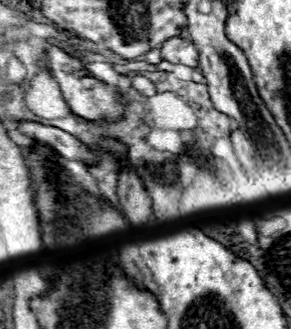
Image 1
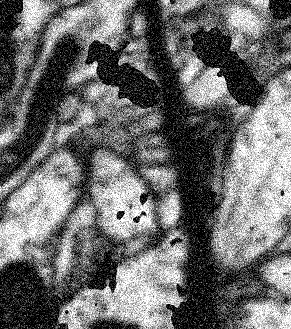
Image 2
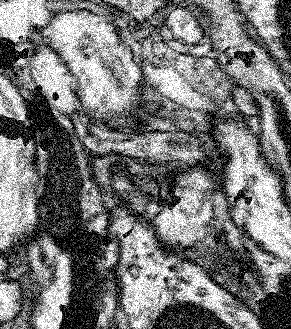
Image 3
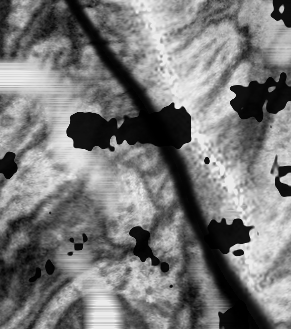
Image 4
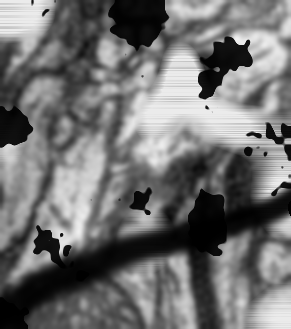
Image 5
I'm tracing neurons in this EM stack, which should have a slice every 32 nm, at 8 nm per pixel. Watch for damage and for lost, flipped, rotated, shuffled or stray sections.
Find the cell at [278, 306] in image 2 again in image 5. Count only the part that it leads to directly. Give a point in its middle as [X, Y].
[276, 261]

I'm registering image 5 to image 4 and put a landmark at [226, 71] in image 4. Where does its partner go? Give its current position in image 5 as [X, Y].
[257, 82]

